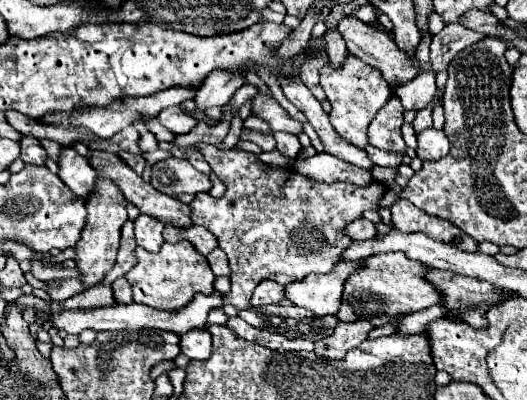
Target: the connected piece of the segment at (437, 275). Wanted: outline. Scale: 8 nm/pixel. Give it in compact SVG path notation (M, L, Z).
M431 269L427 279L443 293L443 305L453 311L451 319L463 319L469 325L481 329L487 325L485 313L491 305L501 303L509 293L505 289L495 289L485 281L477 281L471 277L461 277L457 273Z

